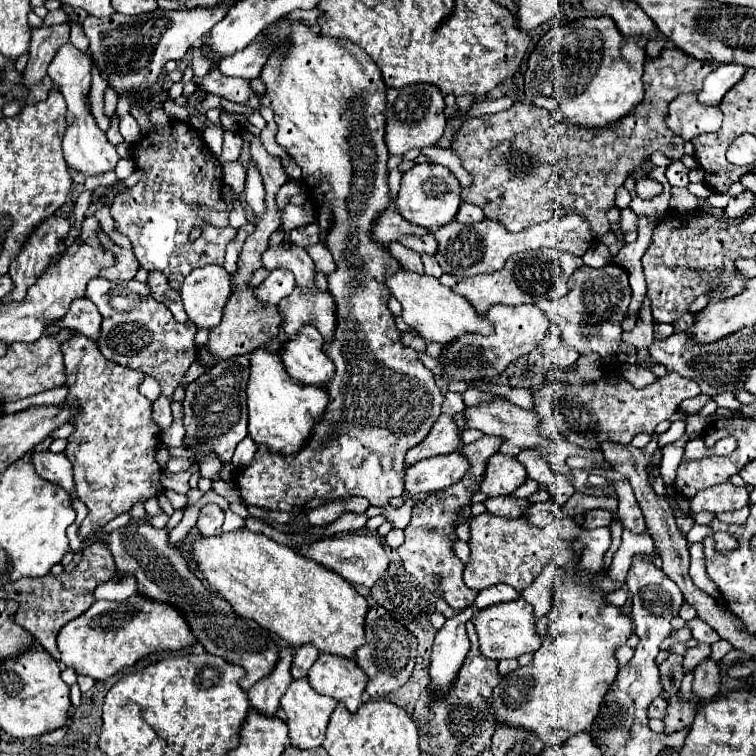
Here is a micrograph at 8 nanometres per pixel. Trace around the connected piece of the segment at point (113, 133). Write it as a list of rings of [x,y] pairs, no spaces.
[[[117,115],[113,116],[111,126],[107,130],[106,135],[109,142],[114,146],[124,142],[124,139],[119,132],[119,117],[117,117]]]

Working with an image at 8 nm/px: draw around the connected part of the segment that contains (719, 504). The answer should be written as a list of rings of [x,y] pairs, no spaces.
[[[721,483],[697,493],[691,503],[691,513],[709,511],[709,513],[723,513],[723,511],[737,511],[743,509],[749,501],[749,493],[745,487],[735,487],[731,483]]]

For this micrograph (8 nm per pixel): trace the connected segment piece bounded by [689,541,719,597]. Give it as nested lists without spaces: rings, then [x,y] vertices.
[[[691,543],[689,547],[689,553],[691,553],[691,579],[695,583],[695,587],[699,587],[701,591],[709,593],[711,597],[719,597],[719,589],[717,585],[709,579],[707,571],[705,571],[705,555],[703,555],[703,549],[701,549],[701,543]]]

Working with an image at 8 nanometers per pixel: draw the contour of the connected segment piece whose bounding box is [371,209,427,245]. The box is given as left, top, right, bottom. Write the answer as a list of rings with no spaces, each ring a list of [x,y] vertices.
[[[385,209],[385,213],[375,219],[375,225],[371,229],[373,241],[385,243],[385,245],[389,241],[397,241],[405,233],[421,235],[421,233],[427,233],[427,229],[417,227],[417,225],[413,225],[409,221],[403,221],[403,217],[397,211],[393,211],[393,209]]]

